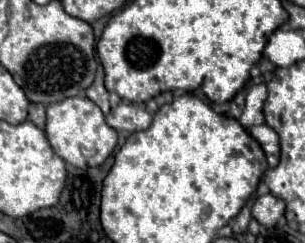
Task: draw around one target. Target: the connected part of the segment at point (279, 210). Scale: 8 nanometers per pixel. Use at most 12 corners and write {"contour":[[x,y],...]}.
{"contour":[[275,195],[257,197],[253,217],[275,227],[285,203]]}

